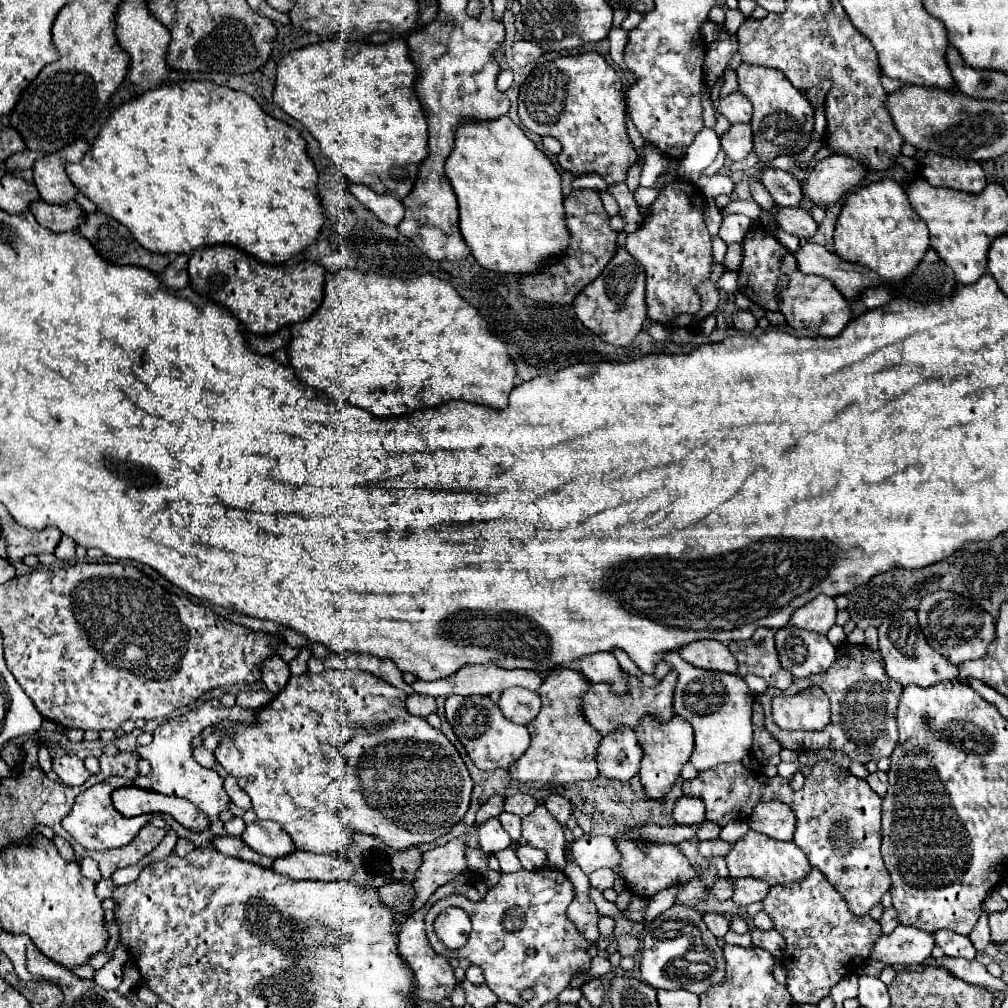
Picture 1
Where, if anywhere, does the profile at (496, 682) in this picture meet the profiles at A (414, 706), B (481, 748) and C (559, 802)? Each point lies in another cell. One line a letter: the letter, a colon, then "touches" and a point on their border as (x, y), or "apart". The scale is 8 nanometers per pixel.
A: touches (425, 694)
B: touches (468, 695)
C: apart

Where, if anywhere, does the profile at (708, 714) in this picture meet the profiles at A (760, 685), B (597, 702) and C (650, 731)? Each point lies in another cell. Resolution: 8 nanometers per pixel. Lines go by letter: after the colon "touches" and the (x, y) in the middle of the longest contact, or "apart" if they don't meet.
A: touches (748, 687)
B: touches (674, 690)
C: touches (693, 732)

